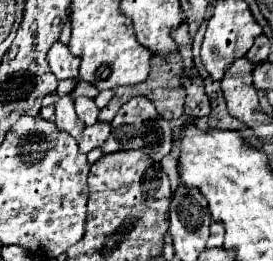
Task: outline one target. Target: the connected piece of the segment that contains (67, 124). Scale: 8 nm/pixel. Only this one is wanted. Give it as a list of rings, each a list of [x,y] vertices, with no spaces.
[[[70,94],[66,96],[54,96],[56,102],[54,102],[54,108],[56,108],[56,114],[54,114],[54,122],[58,124],[58,128],[66,130],[72,138],[80,138],[80,132],[84,128],[84,122],[78,120],[76,112],[74,112],[74,104],[72,104],[72,98]]]

